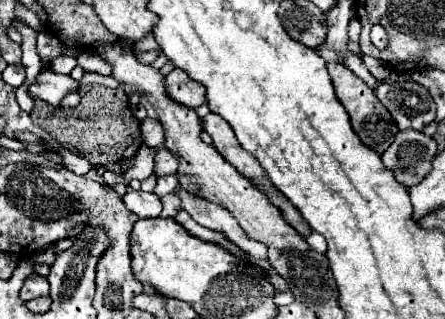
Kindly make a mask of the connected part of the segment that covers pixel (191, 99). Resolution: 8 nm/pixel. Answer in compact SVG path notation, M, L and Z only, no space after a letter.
M172 71L170 75L166 75L166 93L172 101L176 101L188 109L196 109L202 103L206 103L204 87L200 87L200 83L188 79L184 75L184 71Z

